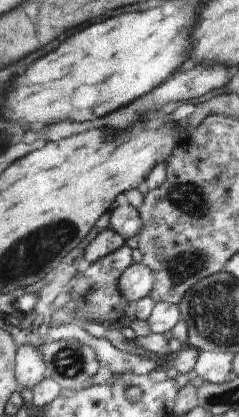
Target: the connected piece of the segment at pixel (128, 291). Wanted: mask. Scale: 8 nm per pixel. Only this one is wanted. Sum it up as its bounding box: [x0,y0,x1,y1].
[120,263,154,302]

